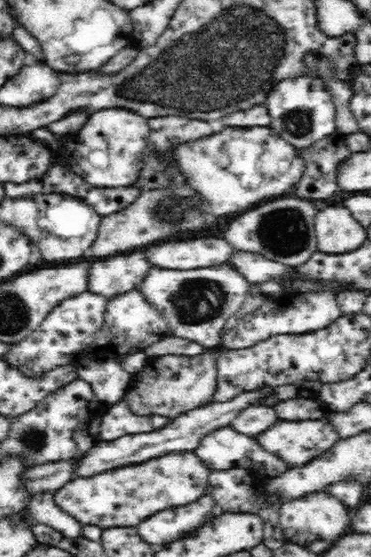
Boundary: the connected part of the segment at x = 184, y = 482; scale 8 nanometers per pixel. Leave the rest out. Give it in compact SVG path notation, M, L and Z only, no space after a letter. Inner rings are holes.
M192 452L168 454L144 464L114 468L94 476L75 477L55 492L55 502L83 526L95 525L103 531L136 527L156 512L186 506L208 494L210 468Z

